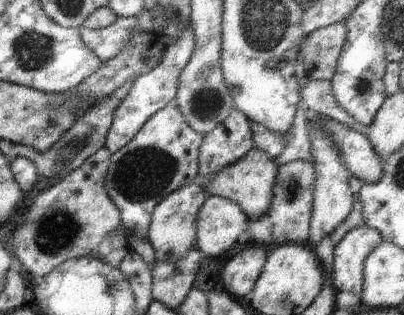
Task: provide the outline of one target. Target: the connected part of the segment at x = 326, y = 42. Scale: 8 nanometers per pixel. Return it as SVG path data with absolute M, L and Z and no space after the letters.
M334 23L306 34L300 52L308 79L331 81L346 44L346 33L344 23Z

